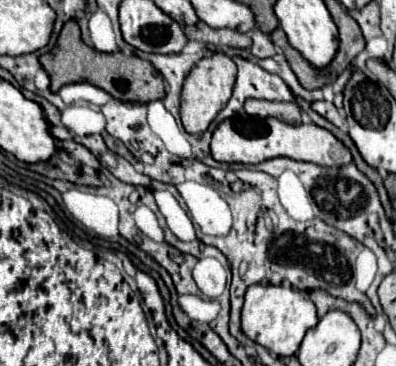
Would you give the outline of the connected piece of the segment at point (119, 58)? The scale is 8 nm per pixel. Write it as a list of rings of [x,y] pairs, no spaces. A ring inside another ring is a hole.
[[[75,19],[67,21],[63,27],[63,33],[57,39],[57,45],[41,55],[41,65],[51,77],[51,91],[59,91],[67,83],[79,83],[79,81],[91,81],[99,89],[107,91],[111,97],[121,99],[121,101],[133,101],[133,103],[149,103],[155,99],[165,97],[163,89],[163,79],[161,73],[147,61],[139,57],[127,57],[121,51],[117,53],[95,53],[91,51],[91,61],[89,61],[89,45],[81,41],[81,31]]]

